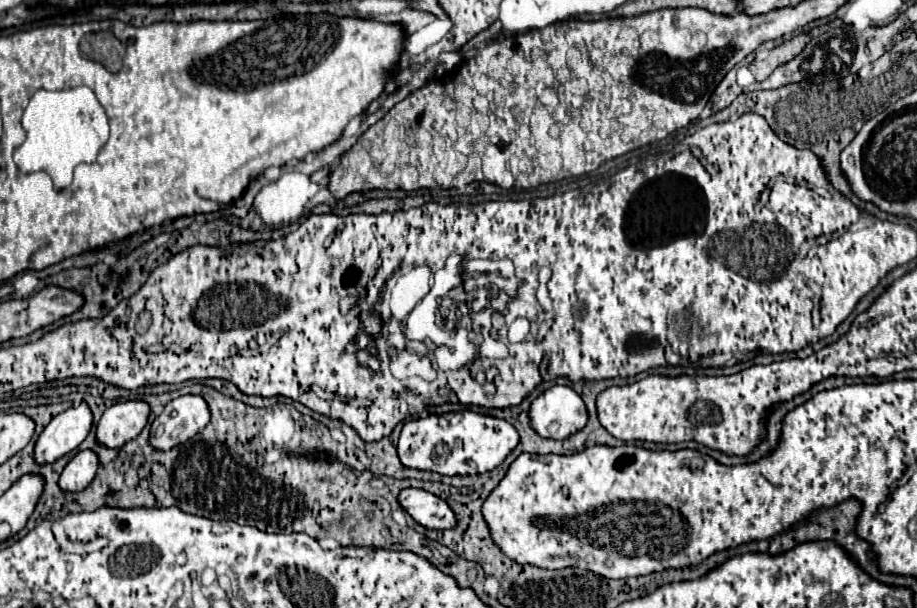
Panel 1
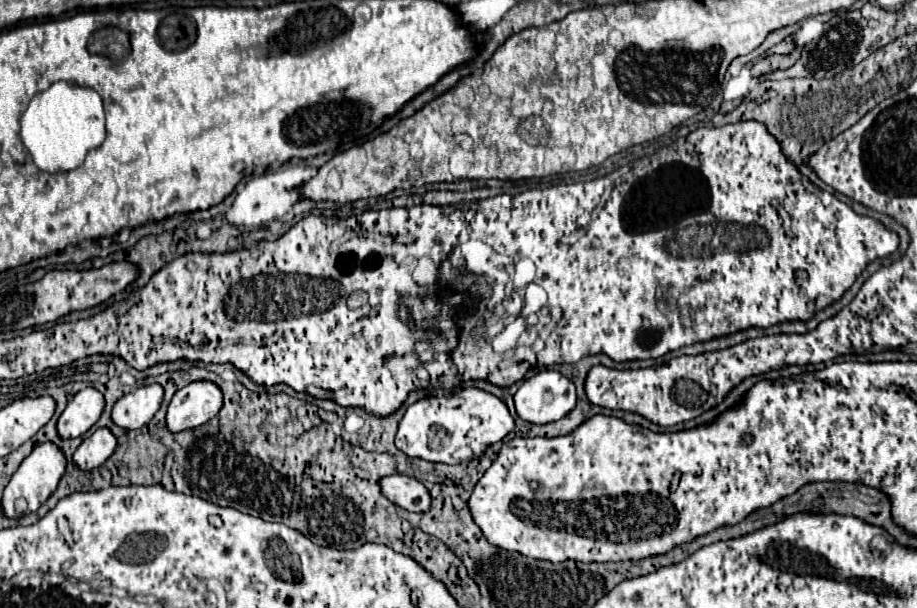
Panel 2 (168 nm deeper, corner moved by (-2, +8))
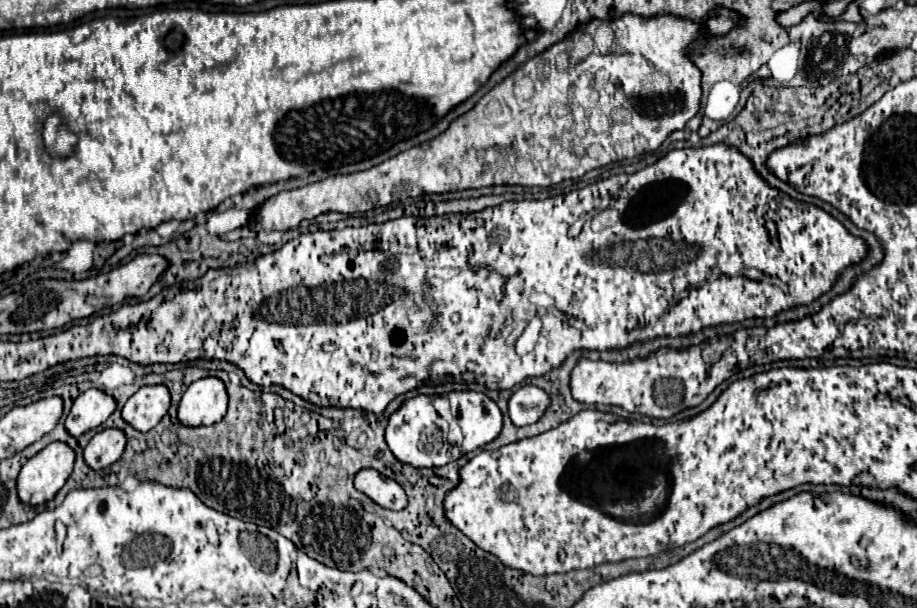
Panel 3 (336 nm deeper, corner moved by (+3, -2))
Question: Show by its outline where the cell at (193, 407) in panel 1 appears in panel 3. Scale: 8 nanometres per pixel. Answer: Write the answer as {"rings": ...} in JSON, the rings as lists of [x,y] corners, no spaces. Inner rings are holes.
{"rings":[[[206,376],[188,386],[180,400],[178,418],[188,426],[210,426],[224,418],[228,410],[228,392],[220,378]]]}

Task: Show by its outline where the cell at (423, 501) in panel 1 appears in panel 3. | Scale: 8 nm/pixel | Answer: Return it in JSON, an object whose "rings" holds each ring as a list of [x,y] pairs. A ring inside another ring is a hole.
{"rings":[[[364,468],[364,470],[356,472],[354,486],[356,486],[356,490],[364,492],[368,498],[372,498],[382,508],[400,510],[406,504],[406,496],[404,496],[402,486],[398,482],[382,476],[374,468]]]}

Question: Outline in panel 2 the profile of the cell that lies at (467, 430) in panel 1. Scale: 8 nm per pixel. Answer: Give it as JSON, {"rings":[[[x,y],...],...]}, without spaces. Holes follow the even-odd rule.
{"rings":[[[465,388],[449,398],[425,398],[409,406],[399,422],[395,446],[411,458],[461,464],[481,458],[491,444],[503,440],[513,428],[515,420],[499,398],[477,388]]]}

